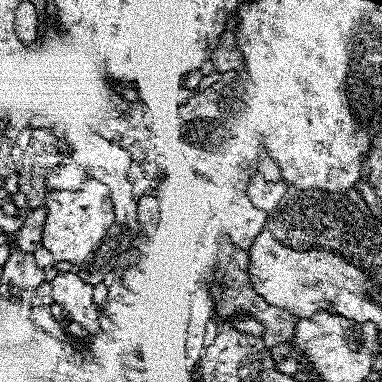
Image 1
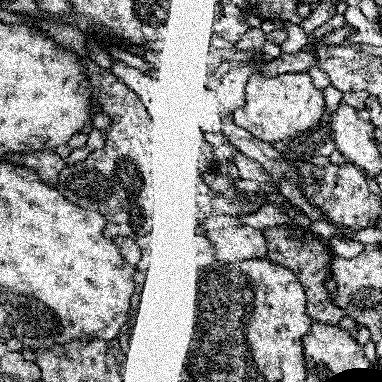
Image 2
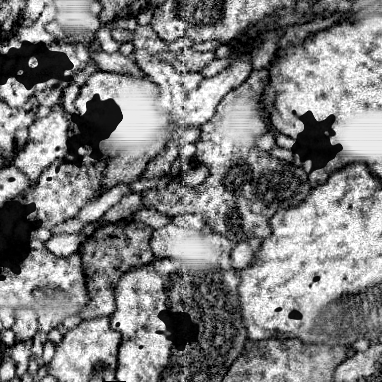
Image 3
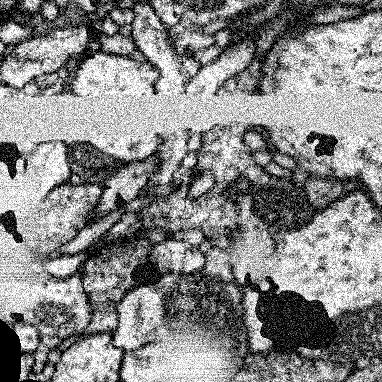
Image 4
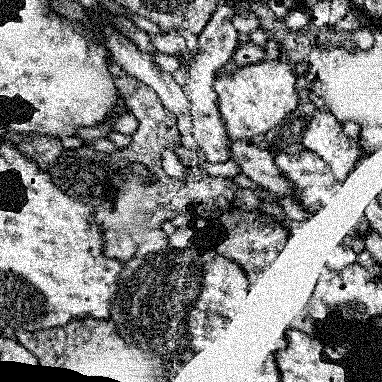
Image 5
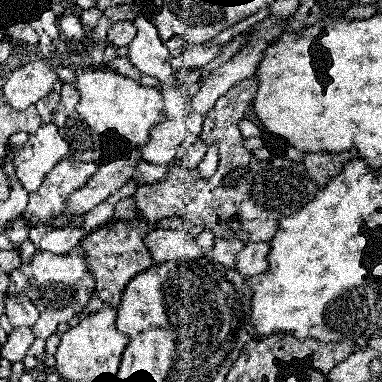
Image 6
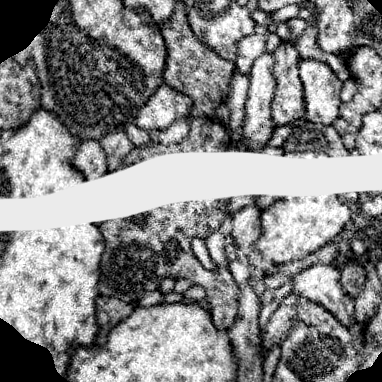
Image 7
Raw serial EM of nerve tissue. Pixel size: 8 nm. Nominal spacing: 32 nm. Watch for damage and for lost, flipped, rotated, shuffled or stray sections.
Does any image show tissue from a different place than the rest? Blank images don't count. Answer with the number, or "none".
none

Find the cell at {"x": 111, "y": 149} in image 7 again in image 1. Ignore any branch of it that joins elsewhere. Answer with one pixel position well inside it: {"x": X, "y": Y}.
{"x": 264, "y": 195}

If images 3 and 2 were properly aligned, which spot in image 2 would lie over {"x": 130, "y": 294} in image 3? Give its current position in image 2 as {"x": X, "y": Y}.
{"x": 290, "y": 297}

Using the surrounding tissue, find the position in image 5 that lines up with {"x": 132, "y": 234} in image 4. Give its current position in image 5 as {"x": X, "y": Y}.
{"x": 240, "y": 207}

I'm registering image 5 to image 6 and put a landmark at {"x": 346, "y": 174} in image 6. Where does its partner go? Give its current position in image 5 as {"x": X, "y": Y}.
{"x": 16, "y": 156}

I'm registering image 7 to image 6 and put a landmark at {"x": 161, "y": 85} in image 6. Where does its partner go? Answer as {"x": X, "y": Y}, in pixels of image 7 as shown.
{"x": 287, "y": 271}

